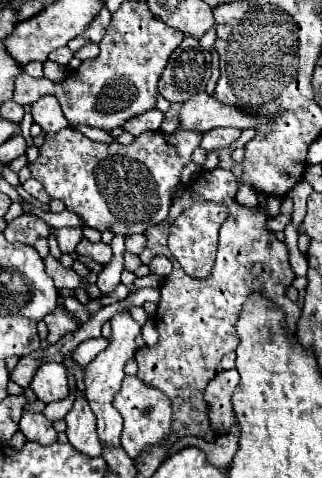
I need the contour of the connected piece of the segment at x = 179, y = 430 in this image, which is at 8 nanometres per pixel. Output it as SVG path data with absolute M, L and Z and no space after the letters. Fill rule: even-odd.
M221 167L203 171L201 177L197 177L187 187L187 191L177 201L173 201L169 219L145 231L147 244L145 251L139 256L141 262L149 264L151 259L159 253L169 255L169 259L173 261L173 271L161 287L161 303L155 315L159 343L155 347L143 347L135 353L135 361L139 365L137 377L141 377L145 385L163 391L171 399L173 423L171 423L169 443L165 443L165 447L171 447L177 439L187 437L187 435L195 435L205 441L215 439L215 433L209 429L209 417L207 417L207 405L203 401L203 391L207 383L215 377L221 357L229 351L235 351L239 343L235 335L235 323L237 323L241 305L247 301L251 293L257 291L269 297L271 301L275 301L279 307L283 307L291 333L295 331L295 325L301 315L301 309L293 301L289 301L285 295L285 289L295 279L295 273L291 271L291 265L289 265L287 245L281 243L275 237L275 233L265 229L265 221L267 221L265 211L259 207L251 209L251 207L239 205L235 201L235 193L237 193L237 179L231 171L225 171ZM193 201L215 201L215 203L225 205L229 211L225 223L221 225L217 259L207 279L189 277L167 249L167 227Z

